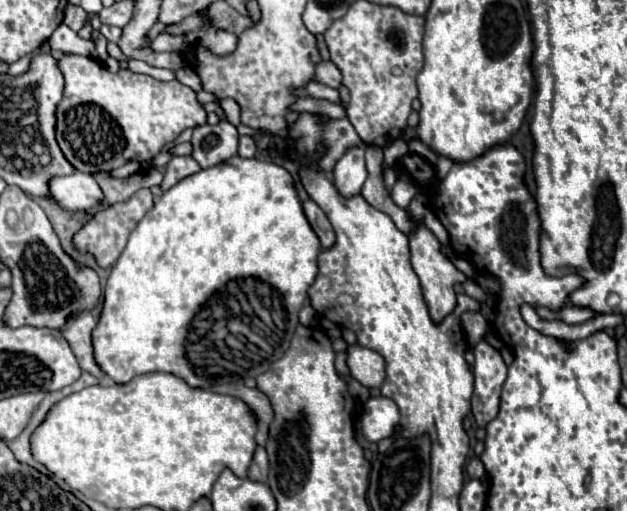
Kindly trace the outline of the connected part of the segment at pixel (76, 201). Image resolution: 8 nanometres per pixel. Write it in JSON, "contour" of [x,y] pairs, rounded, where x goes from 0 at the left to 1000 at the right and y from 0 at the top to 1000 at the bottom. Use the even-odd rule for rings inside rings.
{"contour":[[[131,335],[102,346],[80,346],[77,370],[80,386],[102,413],[140,413],[163,393],[163,374],[153,350]]]}

